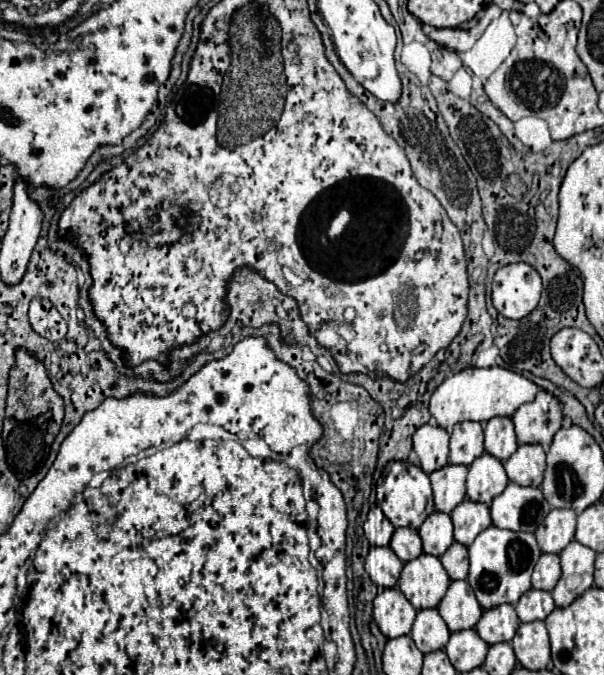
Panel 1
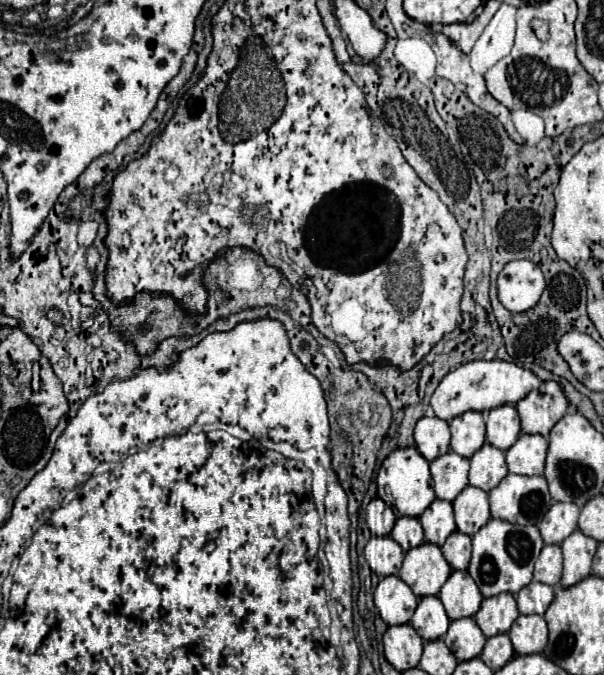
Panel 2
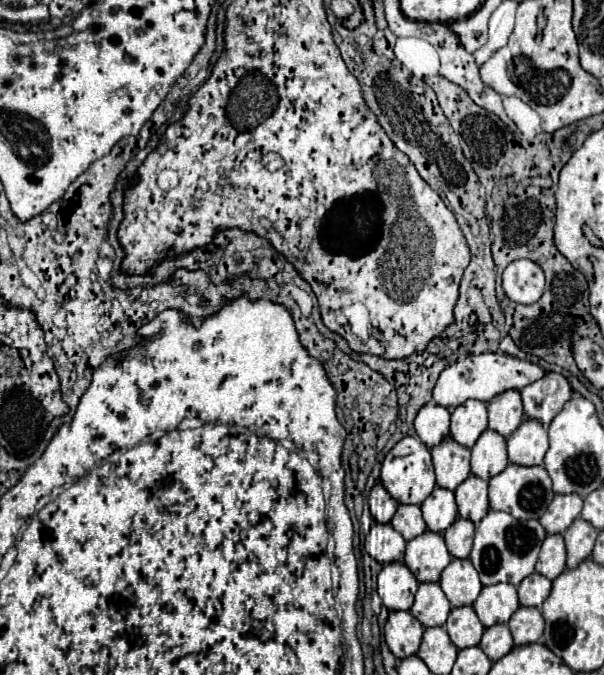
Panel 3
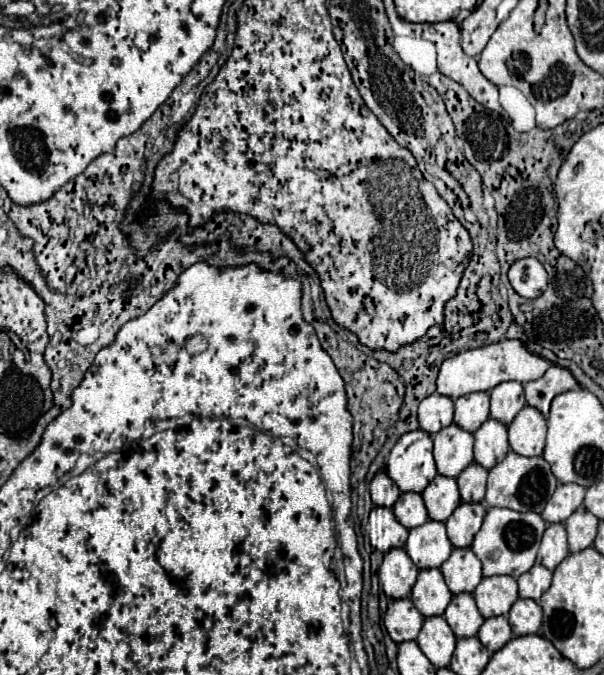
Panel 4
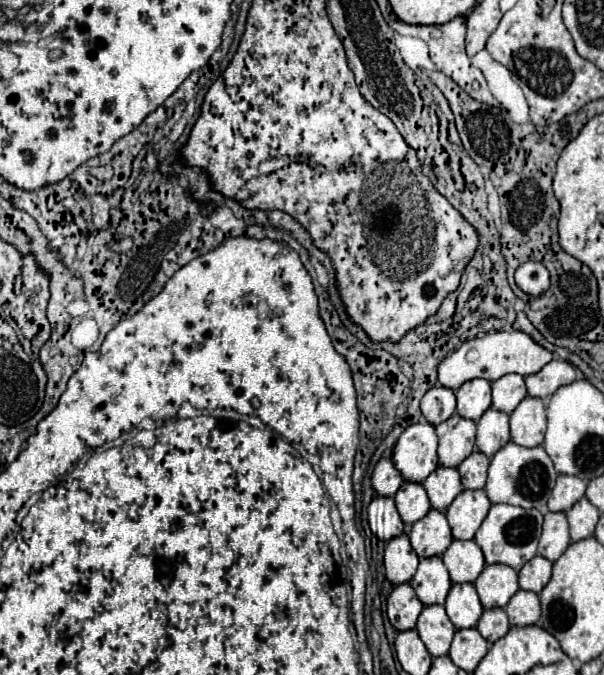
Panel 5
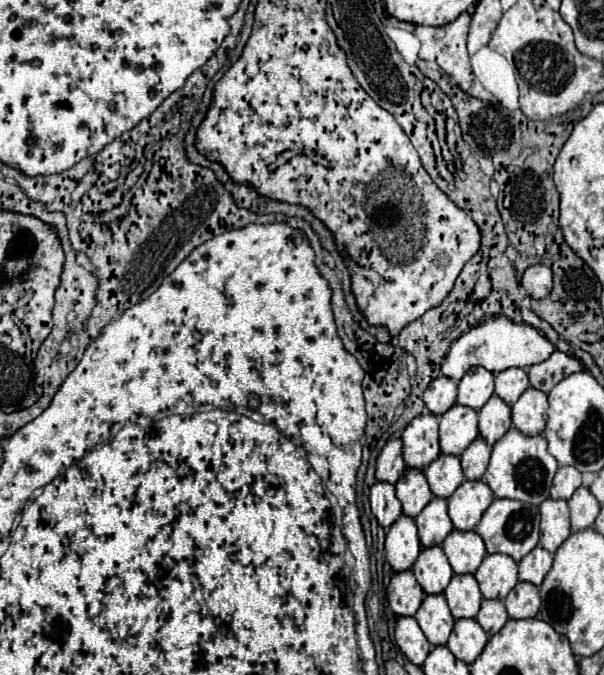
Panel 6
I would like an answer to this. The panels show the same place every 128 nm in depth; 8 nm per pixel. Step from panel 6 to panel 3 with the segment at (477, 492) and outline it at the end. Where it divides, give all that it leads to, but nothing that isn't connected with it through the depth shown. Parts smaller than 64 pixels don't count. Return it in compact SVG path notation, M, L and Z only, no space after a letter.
M456 518L454 524L450 524L444 532L444 540L448 546L448 552L454 558L468 558L472 550L474 540L474 522L466 518Z

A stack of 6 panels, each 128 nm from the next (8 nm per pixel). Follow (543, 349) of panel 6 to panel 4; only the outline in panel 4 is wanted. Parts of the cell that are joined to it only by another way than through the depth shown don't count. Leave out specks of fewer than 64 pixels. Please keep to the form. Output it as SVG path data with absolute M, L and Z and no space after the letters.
M504 338L494 344L464 350L444 360L440 366L440 374L438 374L438 392L456 400L470 392L480 392L480 390L490 392L496 384L506 382L506 380L516 380L524 384L530 380L538 380L550 368L550 364L552 362L548 362L546 358L530 352L522 340Z

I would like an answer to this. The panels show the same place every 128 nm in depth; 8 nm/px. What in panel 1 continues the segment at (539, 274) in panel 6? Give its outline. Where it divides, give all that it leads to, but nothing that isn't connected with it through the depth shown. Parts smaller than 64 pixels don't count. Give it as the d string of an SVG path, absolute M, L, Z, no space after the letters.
M526 264L502 266L492 282L492 302L496 310L512 320L528 316L542 294L542 280L538 272Z

